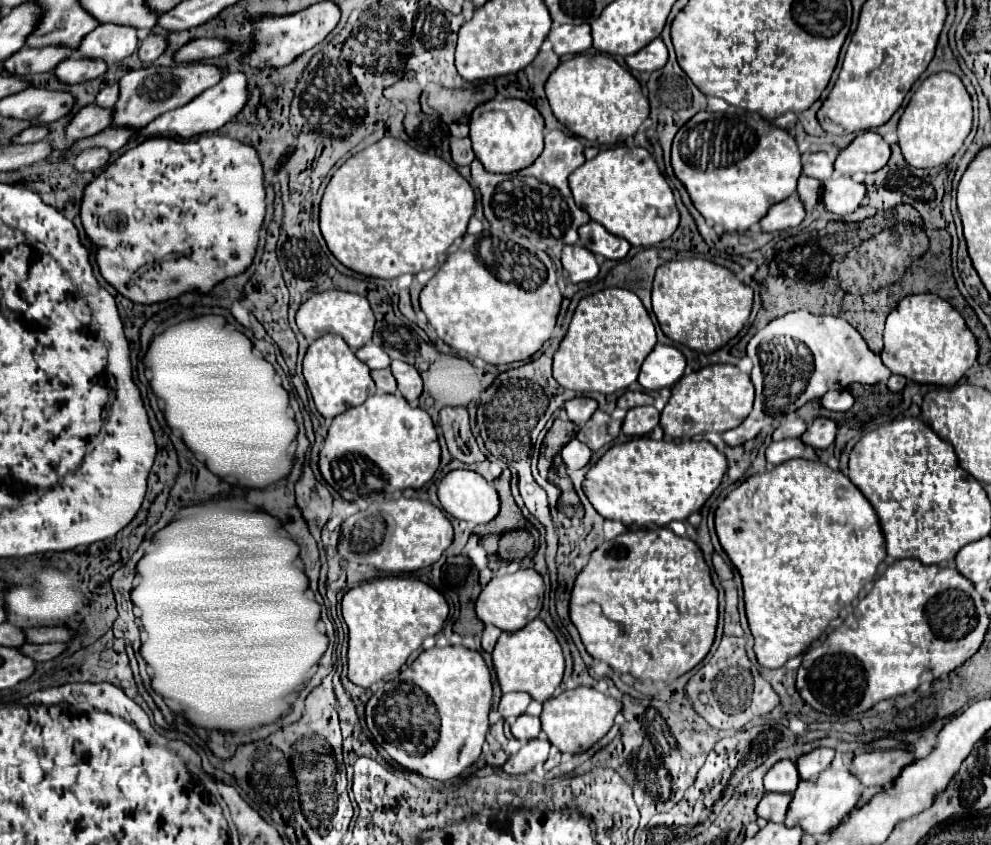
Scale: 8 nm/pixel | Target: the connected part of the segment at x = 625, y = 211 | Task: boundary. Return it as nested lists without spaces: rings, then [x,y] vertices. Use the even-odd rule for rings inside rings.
[[[615,146],[599,152],[569,176],[575,202],[603,224],[611,234],[625,238],[631,246],[653,246],[667,240],[679,226],[675,196],[655,158],[645,148]]]

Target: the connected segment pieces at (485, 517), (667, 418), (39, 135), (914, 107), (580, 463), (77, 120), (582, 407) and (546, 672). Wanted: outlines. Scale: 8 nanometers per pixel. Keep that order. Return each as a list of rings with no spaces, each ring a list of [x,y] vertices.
[[[471,470],[449,472],[441,480],[437,496],[447,514],[471,526],[491,522],[501,506],[497,490],[481,474]]]
[[[711,364],[697,372],[683,376],[673,388],[671,398],[661,412],[661,426],[665,436],[681,438],[685,434],[703,434],[709,430],[725,432],[743,424],[753,408],[755,388],[747,374],[733,364]]]
[[[33,126],[23,130],[19,136],[15,136],[11,142],[13,144],[23,144],[23,142],[37,142],[37,140],[45,140],[49,136],[49,128],[47,126]]]
[[[937,72],[921,82],[913,92],[897,126],[899,146],[907,164],[915,168],[935,168],[953,158],[963,146],[973,124],[971,96],[961,78],[953,72]]]
[[[573,438],[565,448],[563,448],[563,460],[567,464],[569,470],[579,470],[579,468],[585,468],[589,464],[589,458],[591,458],[591,450],[579,442],[577,438]]]
[[[95,104],[85,106],[73,116],[65,132],[71,140],[83,140],[87,136],[95,136],[97,132],[103,132],[105,128],[111,126],[111,112],[113,108],[99,108]]]
[[[577,396],[569,402],[565,402],[565,412],[567,412],[569,420],[575,422],[577,426],[583,426],[595,410],[597,410],[597,402],[587,396]]]
[[[535,618],[525,628],[517,632],[503,632],[499,636],[493,650],[493,666],[503,692],[529,692],[533,700],[545,702],[561,684],[565,672],[565,658],[553,630],[545,624],[545,620]]]

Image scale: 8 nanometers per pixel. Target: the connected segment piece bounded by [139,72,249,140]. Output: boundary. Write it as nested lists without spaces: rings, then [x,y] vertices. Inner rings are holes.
[[[229,72],[219,84],[215,84],[213,88],[209,88],[207,92],[203,92],[201,96],[197,96],[195,100],[191,100],[191,104],[185,104],[183,108],[175,108],[171,112],[165,112],[163,116],[159,116],[157,120],[153,120],[151,124],[147,124],[143,128],[143,132],[139,132],[139,136],[155,136],[155,134],[177,134],[177,138],[193,138],[205,132],[215,132],[219,128],[223,128],[227,122],[235,120],[237,114],[243,112],[243,108],[249,102],[249,80],[245,72]]]

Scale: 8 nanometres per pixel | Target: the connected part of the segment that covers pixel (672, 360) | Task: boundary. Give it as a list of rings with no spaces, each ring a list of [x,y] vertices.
[[[657,344],[645,358],[639,374],[639,384],[649,390],[661,390],[673,386],[685,372],[685,356],[675,346]]]

